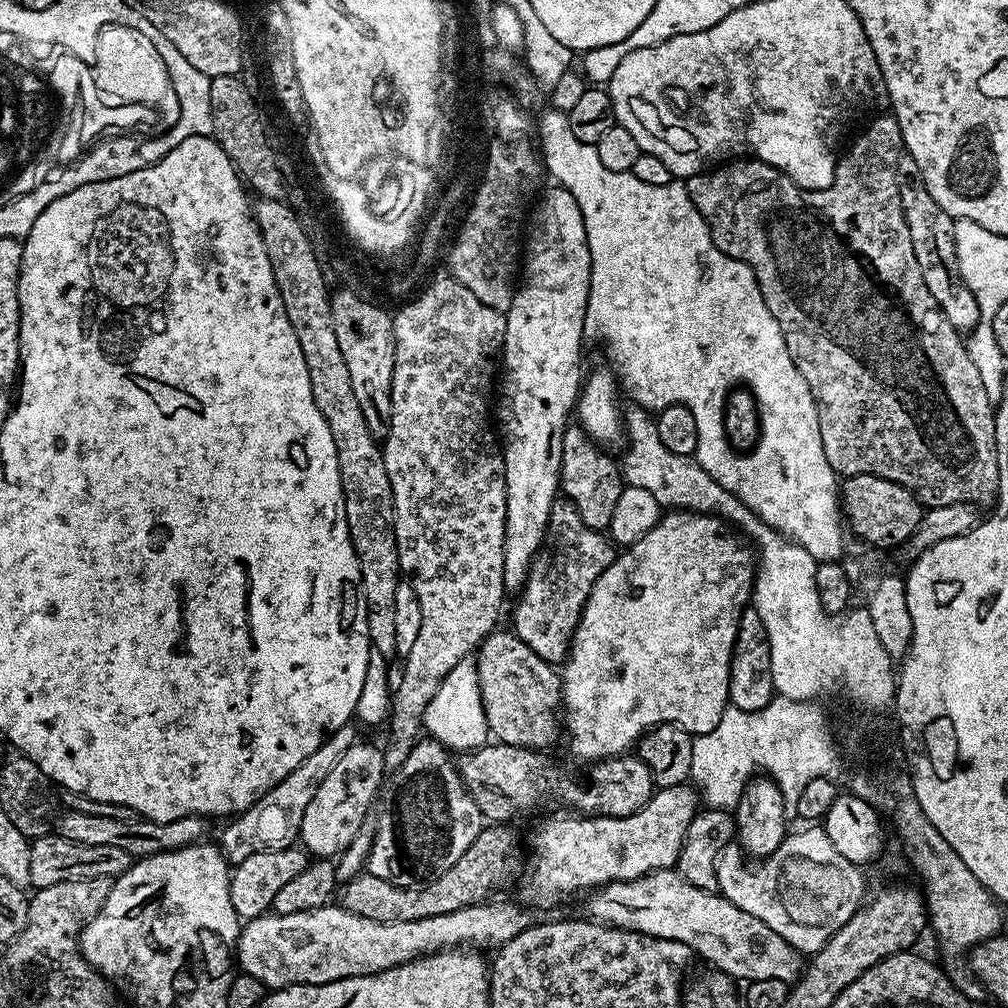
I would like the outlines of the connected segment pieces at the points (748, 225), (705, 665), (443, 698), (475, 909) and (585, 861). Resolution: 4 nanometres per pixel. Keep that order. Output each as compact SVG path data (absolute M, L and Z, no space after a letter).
M880 114L873 120L876 121L849 146L848 153L839 157L834 182L829 188L806 192L789 176L783 176L776 168L771 168L755 158L740 158L737 159L740 160L737 164L732 164L729 168L716 166L698 176L689 176L686 187L698 214L702 214L702 218L708 223L712 240L718 250L752 268L764 304L770 314L774 314L782 330L786 350L794 366L810 386L810 394L818 410L822 450L826 450L826 462L830 462L835 472L844 478L858 474L874 474L878 478L898 482L903 488L910 489L921 505L928 508L950 506L954 502L977 506L991 505L998 495L1000 481L1000 467L994 450L994 406L990 398L986 398L986 390L982 390L982 378L978 375L974 362L970 362L970 354L961 333L957 332L954 326L950 326L946 314L942 314L938 302L934 302L930 290L926 290L918 258L914 258L914 242L910 242L910 226L906 226L902 210L901 177L896 170L898 158L902 154L900 127L896 117Z
M672 510L661 515L660 521L643 538L625 547L617 555L590 590L590 598L580 615L580 625L572 636L572 647L562 665L562 724L566 729L566 740L568 736L568 748L578 759L595 762L627 753L631 744L633 747L645 732L659 724L676 724L696 736L706 734L718 726L718 718L722 718L724 709L729 707L730 662L738 634L738 618L742 618L752 599L757 563L753 549L731 524L724 523L718 516L687 510Z
M475 659L458 662L458 666L446 674L442 686L438 686L438 692L430 698L430 706L426 706L422 724L431 739L456 754L470 752L489 743L490 733L482 706Z
M495 900L413 922L375 922L347 912L339 904L327 904L297 914L267 912L241 927L234 946L236 962L245 975L258 978L265 989L275 990L291 985L325 985L342 978L373 976L446 948L471 946L496 950L522 934L522 930L532 927L534 917L508 900Z
M689 783L675 784L674 787L657 789L642 810L623 818L613 816L586 816L583 814L564 814L553 820L544 820L532 836L532 873L528 884L532 892L544 904L576 896L583 888L595 890L615 880L636 880L649 871L650 866L668 866L682 850L688 823L700 808L697 789Z

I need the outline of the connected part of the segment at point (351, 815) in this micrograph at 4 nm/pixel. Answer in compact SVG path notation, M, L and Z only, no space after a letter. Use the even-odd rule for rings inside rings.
M353 744L350 750L346 750L346 754L342 754L338 766L334 766L334 770L326 774L326 782L318 786L318 794L310 798L310 806L306 806L306 815L302 817L299 843L313 857L339 857L344 848L354 842L354 834L358 834L360 825L366 820L364 808L377 803L385 780L383 751L379 747L376 749L372 744Z

